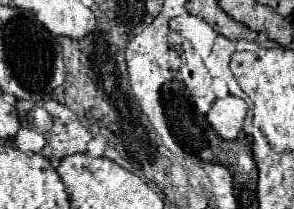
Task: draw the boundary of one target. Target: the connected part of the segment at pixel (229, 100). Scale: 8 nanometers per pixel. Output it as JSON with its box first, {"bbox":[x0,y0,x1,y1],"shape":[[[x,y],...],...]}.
{"bbox":[207,96,247,140],"shape":[[[225,96],[213,102],[211,110],[207,112],[207,120],[223,138],[235,140],[243,128],[245,114],[247,114],[245,100],[235,96]]]}

